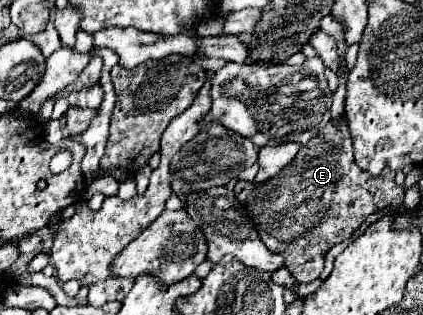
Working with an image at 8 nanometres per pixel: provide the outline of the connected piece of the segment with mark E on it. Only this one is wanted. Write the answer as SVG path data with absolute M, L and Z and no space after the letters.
M329 120L329 124L315 136L311 142L303 144L299 148L299 154L285 166L277 176L277 198L255 198L257 196L257 184L239 180L235 186L235 194L241 200L241 204L247 208L249 216L253 218L253 224L261 236L261 242L271 248L275 254L281 254L285 258L283 266L293 274L293 278L301 284L313 282L319 278L323 270L325 254L339 242L351 238L351 234L363 224L363 220L379 212L387 206L401 206L405 188L395 184L395 172L383 170L379 176L371 176L365 170L359 170L359 166L353 160L353 146L351 146L351 132L347 130L347 120Z

